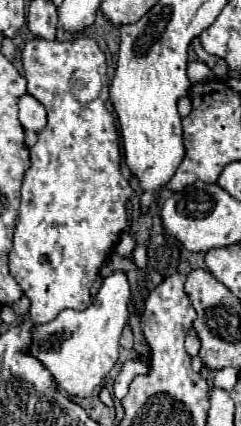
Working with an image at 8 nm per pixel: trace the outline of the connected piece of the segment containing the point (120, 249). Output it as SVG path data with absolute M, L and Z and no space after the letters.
M122 235L120 241L118 241L118 245L116 245L116 253L122 255L122 257L132 257L130 253L132 253L134 245L136 245L136 241L130 235Z

